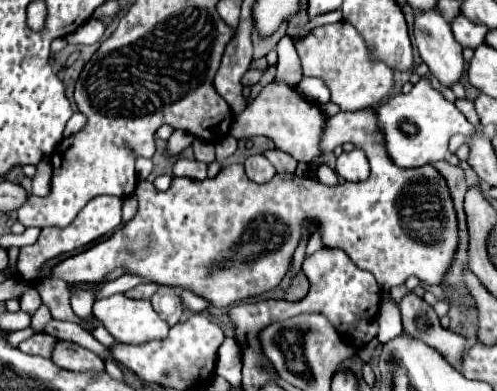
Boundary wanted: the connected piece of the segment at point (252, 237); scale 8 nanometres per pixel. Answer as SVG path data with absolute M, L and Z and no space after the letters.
M371 109L357 113L341 111L339 115L329 117L329 125L325 127L321 137L323 153L333 151L343 143L355 143L355 147L361 147L367 153L371 163L371 175L367 181L344 181L335 187L329 187L317 178L277 173L269 183L257 185L247 179L243 165L229 165L221 169L215 179L205 181L175 177L165 193L155 191L153 183L149 183L147 179L139 181L135 193L141 205L135 219L117 229L109 239L61 261L53 269L53 275L67 281L69 285L97 283L115 267L125 267L129 273L137 273L147 281L177 289L191 289L193 293L205 297L213 307L227 307L241 299L275 289L285 277L293 253L301 237L305 235L303 225L311 223L309 235L315 231L315 227L319 227L325 247L343 249L359 269L371 271L379 287L387 291L395 285L403 285L411 275L419 277L427 285L439 285L457 249L457 219L451 197L447 195L445 179L433 167L411 171L399 171L399 167L393 167L391 159L387 159L383 137L377 131L375 113Z

